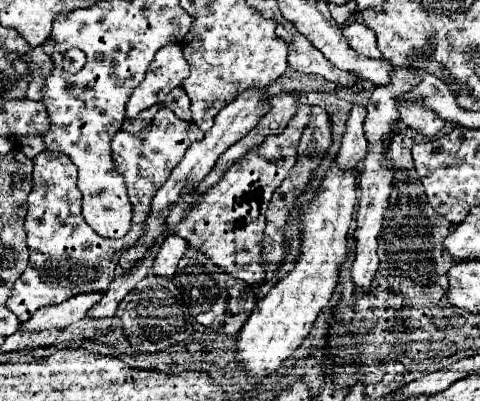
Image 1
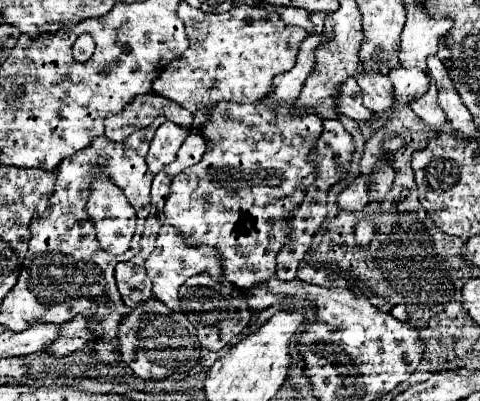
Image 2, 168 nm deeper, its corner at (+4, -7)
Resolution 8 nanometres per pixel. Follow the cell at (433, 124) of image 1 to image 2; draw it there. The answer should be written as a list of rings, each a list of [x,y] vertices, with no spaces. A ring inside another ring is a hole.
[[[430,78],[430,88],[426,94],[422,94],[422,98],[412,100],[410,108],[416,112],[418,118],[422,118],[432,130],[440,128],[446,122],[446,114],[442,112],[442,108],[438,106],[438,90],[434,88],[434,82]]]

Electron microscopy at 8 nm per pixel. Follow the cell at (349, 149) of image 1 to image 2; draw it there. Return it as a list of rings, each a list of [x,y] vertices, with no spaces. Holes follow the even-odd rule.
[[[358,176],[358,178],[354,180],[354,184],[348,186],[348,188],[340,194],[340,198],[338,198],[338,206],[340,206],[340,210],[344,210],[344,212],[352,212],[352,214],[362,212],[368,204],[370,204],[370,198],[368,198],[366,184],[364,184],[362,176]]]

